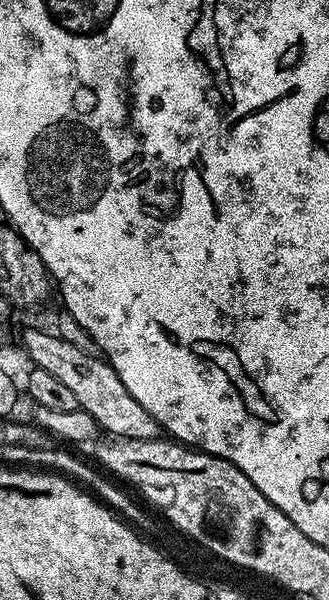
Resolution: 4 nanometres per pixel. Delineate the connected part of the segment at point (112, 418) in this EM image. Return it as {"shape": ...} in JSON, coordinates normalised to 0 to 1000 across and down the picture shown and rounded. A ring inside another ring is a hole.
{"shape":[[[125,547],[82,548],[64,560],[64,573],[88,592],[91,608],[143,617],[143,623],[195,637],[216,648],[216,657],[228,657],[234,678],[289,697],[310,722],[334,720],[334,728],[374,733],[474,733],[492,725],[489,705],[447,690],[447,683],[410,670],[410,663],[398,663],[398,650],[374,643],[362,623],[350,623],[328,600],[295,590],[280,593],[240,575],[219,573],[185,560],[158,560]]]}

